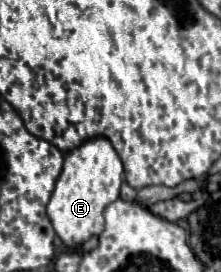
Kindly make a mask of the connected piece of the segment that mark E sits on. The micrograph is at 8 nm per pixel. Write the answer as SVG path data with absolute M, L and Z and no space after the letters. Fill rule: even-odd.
M106 138L86 140L82 146L68 152L64 170L56 180L54 194L48 202L48 218L54 226L54 232L68 248L78 248L90 236L96 236L104 230L104 208L118 198L120 184L122 162Z

